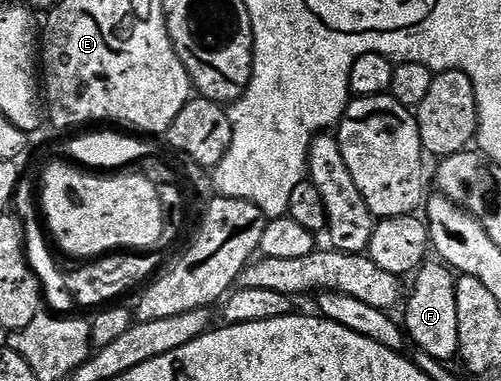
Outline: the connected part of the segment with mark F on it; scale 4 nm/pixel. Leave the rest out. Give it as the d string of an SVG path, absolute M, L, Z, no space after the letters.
M427 260L422 263L421 268L413 275L412 281L414 281L414 291L411 292L410 299L408 299L409 294L405 299L405 302L407 302L404 330L409 341L417 349L434 357L438 362L446 364L450 362L449 358L457 359L459 357L458 345L460 344L460 316L456 316L455 271L441 261Z

